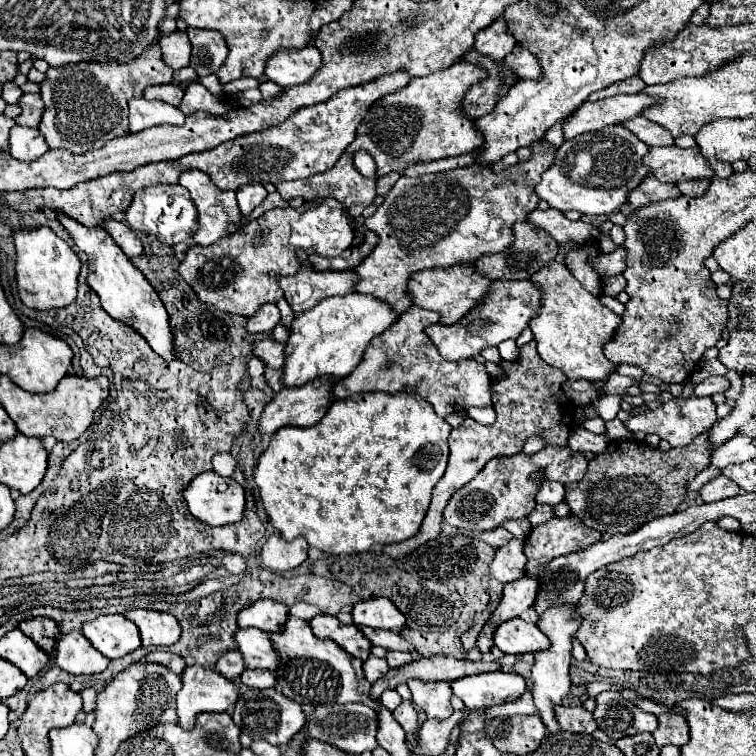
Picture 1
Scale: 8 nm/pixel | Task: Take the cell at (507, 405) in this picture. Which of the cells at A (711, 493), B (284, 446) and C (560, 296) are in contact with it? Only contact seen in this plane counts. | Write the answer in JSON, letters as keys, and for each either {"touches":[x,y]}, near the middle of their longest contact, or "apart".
{"A":"apart","B":{"touches":[431,495]},"C":{"touches":[548,363]}}

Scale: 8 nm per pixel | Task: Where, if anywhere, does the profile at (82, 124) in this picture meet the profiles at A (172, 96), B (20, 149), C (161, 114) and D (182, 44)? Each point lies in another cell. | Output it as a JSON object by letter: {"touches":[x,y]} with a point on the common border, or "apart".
{"A":{"touches":[155,85]},"B":{"touches":[44,137]},"C":{"touches":[127,110]},"D":{"touches":[162,56]}}

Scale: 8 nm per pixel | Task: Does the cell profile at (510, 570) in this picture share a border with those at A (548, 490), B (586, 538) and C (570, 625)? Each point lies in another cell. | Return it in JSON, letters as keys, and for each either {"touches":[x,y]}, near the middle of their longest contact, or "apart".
{"A":"apart","B":{"touches":[525,558]},"C":"apart"}

